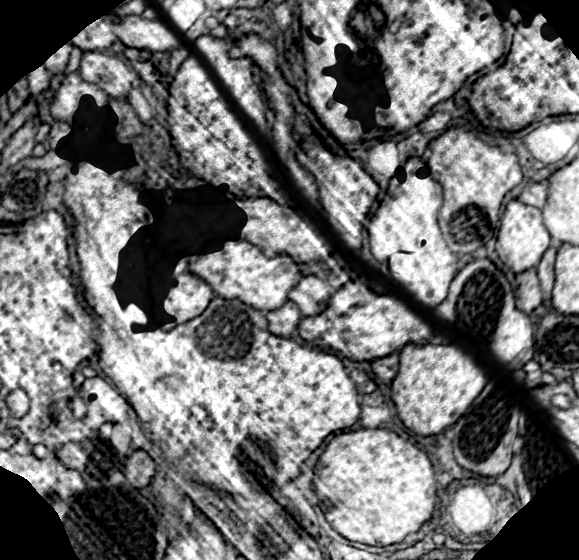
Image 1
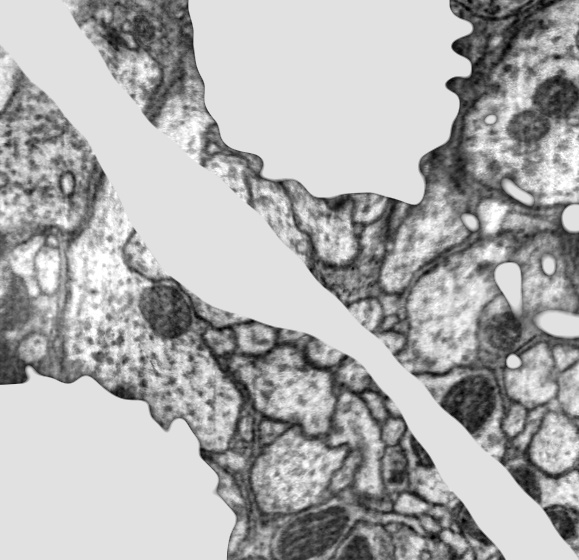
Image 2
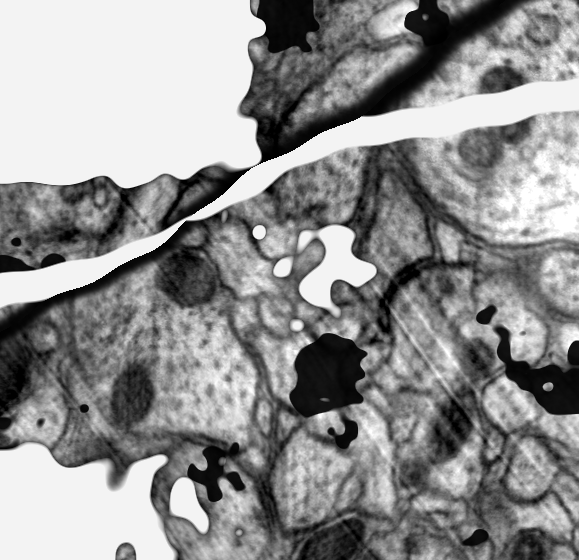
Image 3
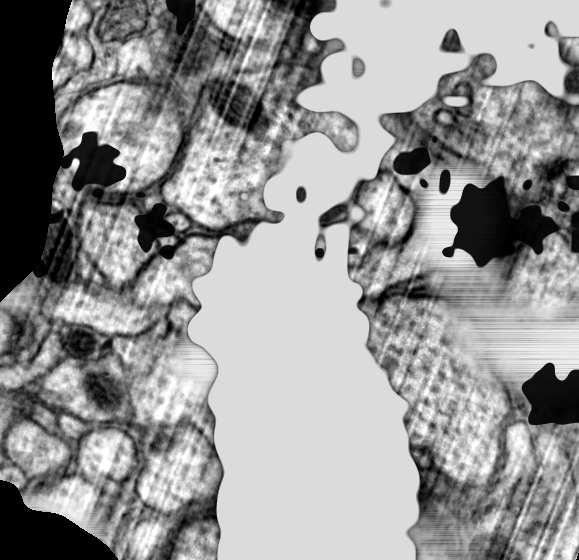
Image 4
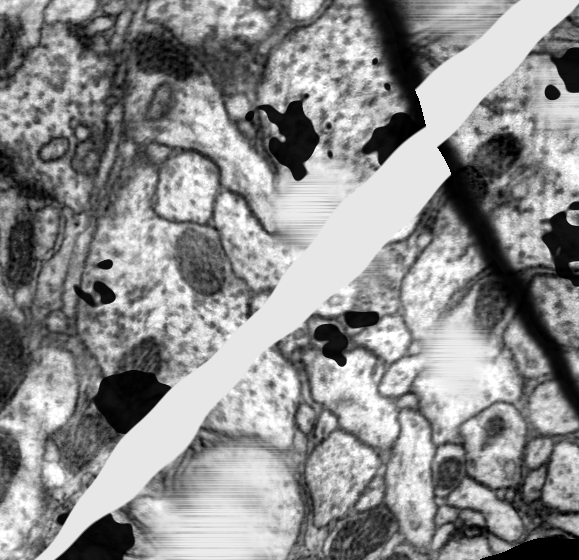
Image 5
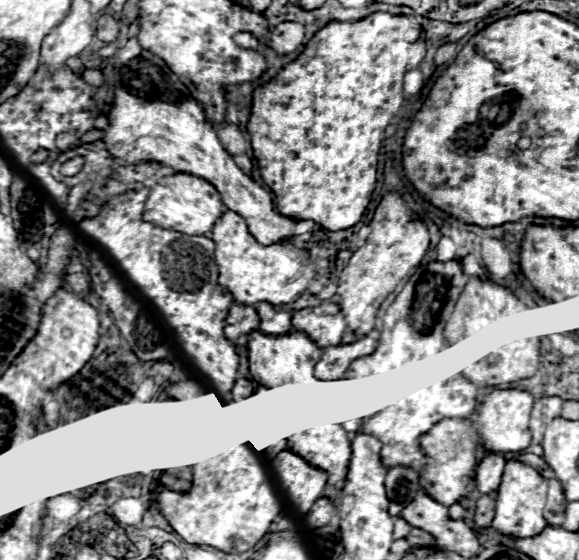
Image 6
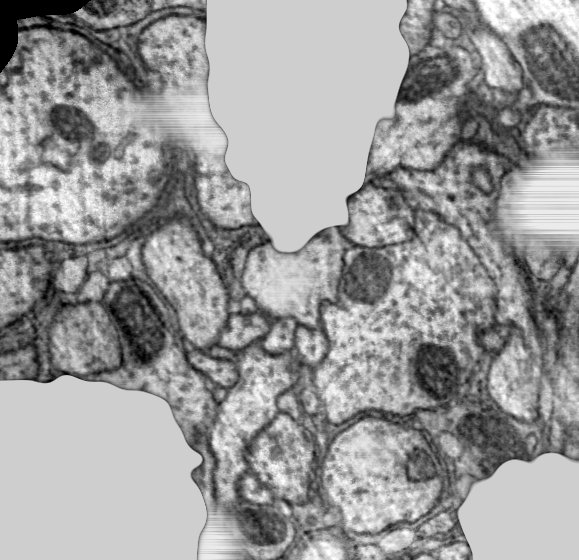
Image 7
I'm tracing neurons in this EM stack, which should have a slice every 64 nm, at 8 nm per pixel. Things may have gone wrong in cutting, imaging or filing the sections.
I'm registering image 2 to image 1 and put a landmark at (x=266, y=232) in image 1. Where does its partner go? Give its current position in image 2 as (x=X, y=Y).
(x=303, y=204)

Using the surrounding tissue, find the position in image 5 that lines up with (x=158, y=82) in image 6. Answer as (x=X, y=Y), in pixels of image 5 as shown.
(x=167, y=53)

